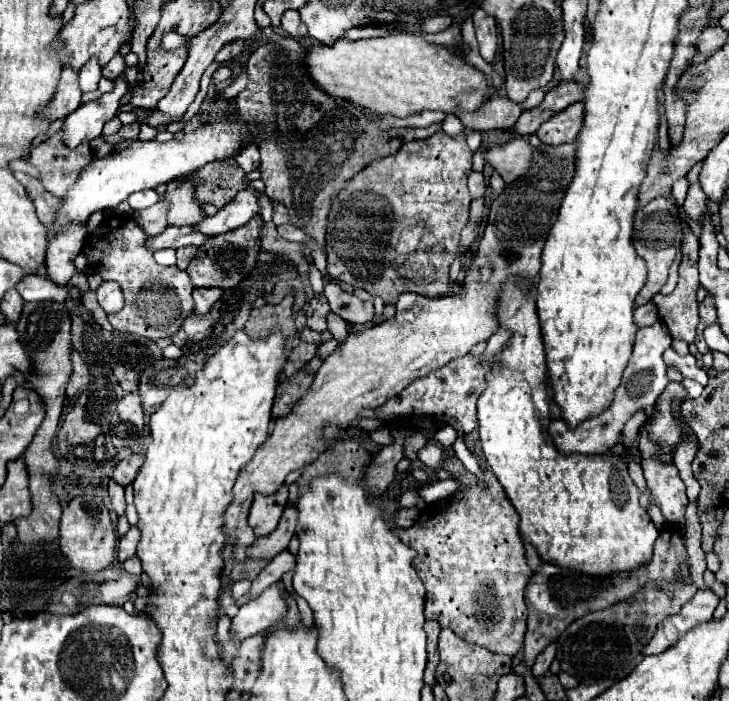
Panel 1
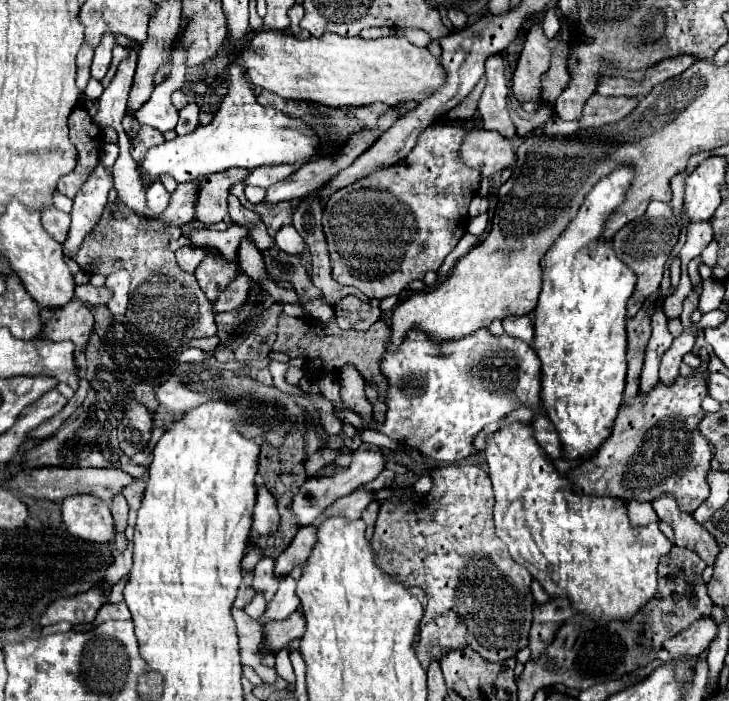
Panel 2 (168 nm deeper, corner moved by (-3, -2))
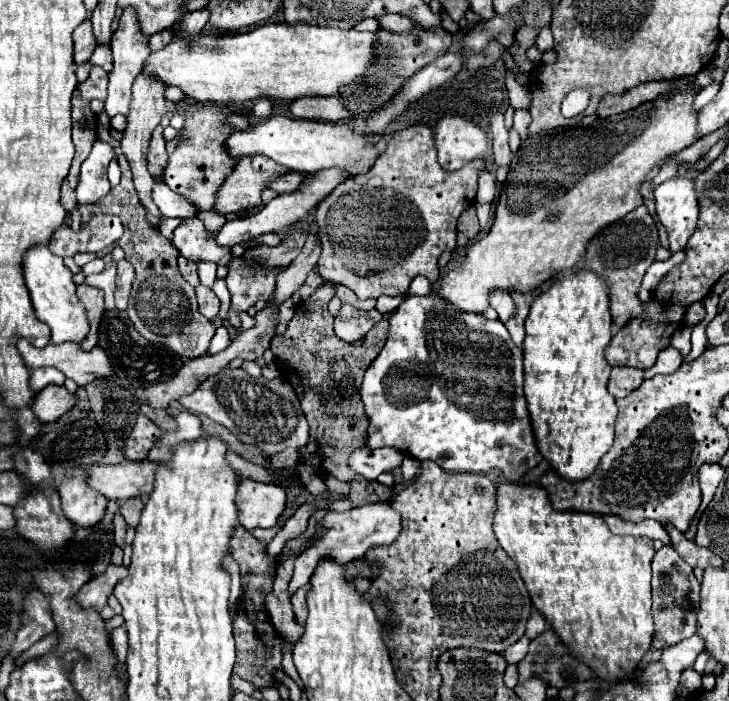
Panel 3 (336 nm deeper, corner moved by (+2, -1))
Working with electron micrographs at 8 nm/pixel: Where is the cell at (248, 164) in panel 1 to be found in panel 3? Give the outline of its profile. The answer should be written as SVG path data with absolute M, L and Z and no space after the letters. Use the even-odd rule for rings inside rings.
M289 171L289 173L279 175L279 177L275 177L273 181L269 181L269 183L267 183L267 189L273 189L273 191L277 191L277 193L283 193L283 191L295 191L295 189L301 185L303 177L305 177L303 173Z

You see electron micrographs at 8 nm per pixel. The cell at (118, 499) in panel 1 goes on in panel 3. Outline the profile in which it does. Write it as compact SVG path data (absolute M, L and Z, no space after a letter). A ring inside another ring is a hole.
M115 513L113 517L113 535L115 535L115 543L117 545L125 545L125 529L127 529L127 523L125 519L121 517L121 513Z

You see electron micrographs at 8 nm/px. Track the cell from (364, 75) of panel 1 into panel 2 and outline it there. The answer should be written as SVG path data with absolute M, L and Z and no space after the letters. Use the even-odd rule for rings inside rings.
M262 30L242 46L238 56L216 56L206 60L200 76L208 82L228 84L228 68L240 62L244 74L254 88L274 92L288 100L308 100L324 106L366 106L384 102L394 106L398 102L422 102L438 86L444 84L444 68L426 50L410 44L404 36L386 36L364 40L360 36L344 38L338 34L322 34L320 38L300 40L288 32Z

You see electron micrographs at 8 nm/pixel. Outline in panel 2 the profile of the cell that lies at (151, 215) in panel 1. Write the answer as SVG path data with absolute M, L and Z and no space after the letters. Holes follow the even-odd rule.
M192 180L188 184L178 184L178 188L172 194L170 206L166 212L160 214L162 224L174 224L184 226L194 220L194 200L198 198L198 180Z

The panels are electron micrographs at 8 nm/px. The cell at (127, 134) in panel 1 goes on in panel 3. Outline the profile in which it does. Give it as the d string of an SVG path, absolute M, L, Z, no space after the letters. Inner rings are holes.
M155 127L153 137L149 141L149 148L147 153L148 165L147 168L151 171L151 175L155 179L161 179L163 167L167 163L167 151L165 151L165 143L163 143L163 127Z

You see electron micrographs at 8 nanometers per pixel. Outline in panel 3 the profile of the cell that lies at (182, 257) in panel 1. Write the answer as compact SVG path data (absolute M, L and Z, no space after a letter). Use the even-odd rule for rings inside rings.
M179 257L179 269L181 269L181 275L195 287L199 283L199 275L197 275L197 263L195 261L189 261L185 257Z

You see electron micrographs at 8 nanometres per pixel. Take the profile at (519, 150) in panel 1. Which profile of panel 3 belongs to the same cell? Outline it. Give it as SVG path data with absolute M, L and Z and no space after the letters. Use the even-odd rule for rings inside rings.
M443 117L435 125L435 143L445 171L457 171L473 159L487 159L491 149L487 133L463 117Z

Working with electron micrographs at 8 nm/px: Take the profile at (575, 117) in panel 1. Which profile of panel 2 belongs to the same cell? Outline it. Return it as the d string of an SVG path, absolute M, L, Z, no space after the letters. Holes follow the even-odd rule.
M594 94L588 104L584 106L582 118L578 120L582 128L588 126L604 126L622 120L628 116L638 104L638 98L628 98L628 96L600 96Z

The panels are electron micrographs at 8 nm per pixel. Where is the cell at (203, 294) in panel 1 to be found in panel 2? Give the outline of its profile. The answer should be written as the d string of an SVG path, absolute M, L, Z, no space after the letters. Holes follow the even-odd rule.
M238 274L224 292L220 292L214 310L216 312L228 312L228 310L236 310L242 306L242 302L246 302L250 292L250 276L246 274Z

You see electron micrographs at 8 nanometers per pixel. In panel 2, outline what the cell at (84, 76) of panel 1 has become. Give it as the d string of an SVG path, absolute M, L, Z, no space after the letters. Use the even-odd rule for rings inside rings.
M102 36L100 44L98 44L98 48L96 48L94 60L92 60L92 78L102 80L104 74L108 72L114 44L116 44L116 38L114 38L114 36Z

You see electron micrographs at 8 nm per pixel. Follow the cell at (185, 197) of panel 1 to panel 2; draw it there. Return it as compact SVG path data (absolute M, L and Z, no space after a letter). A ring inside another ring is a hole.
M230 168L228 172L218 172L202 178L198 200L196 200L196 218L204 224L222 222L228 214L228 196L234 184L246 180L250 170Z

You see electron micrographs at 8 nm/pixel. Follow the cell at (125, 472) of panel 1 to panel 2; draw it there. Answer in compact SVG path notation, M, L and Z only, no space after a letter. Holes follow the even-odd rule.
M136 480L130 488L126 488L122 494L124 494L124 498L128 500L128 506L132 508L132 510L138 510L140 508L140 502L142 502L142 494L144 494L144 490L140 490L144 486L144 480Z

